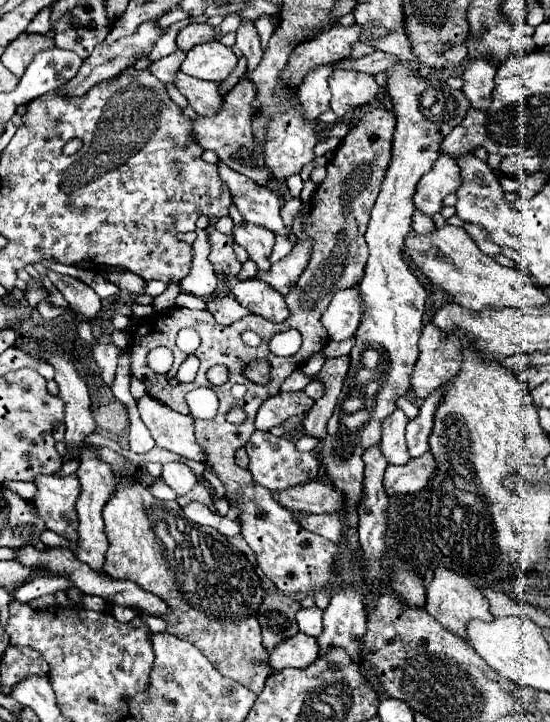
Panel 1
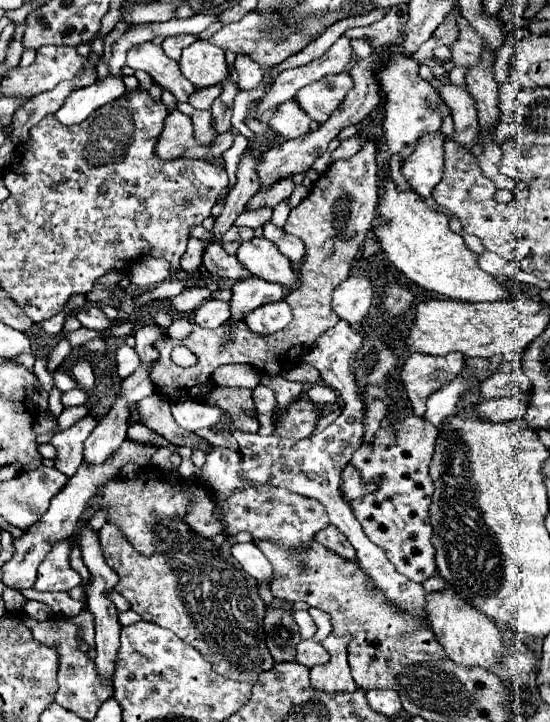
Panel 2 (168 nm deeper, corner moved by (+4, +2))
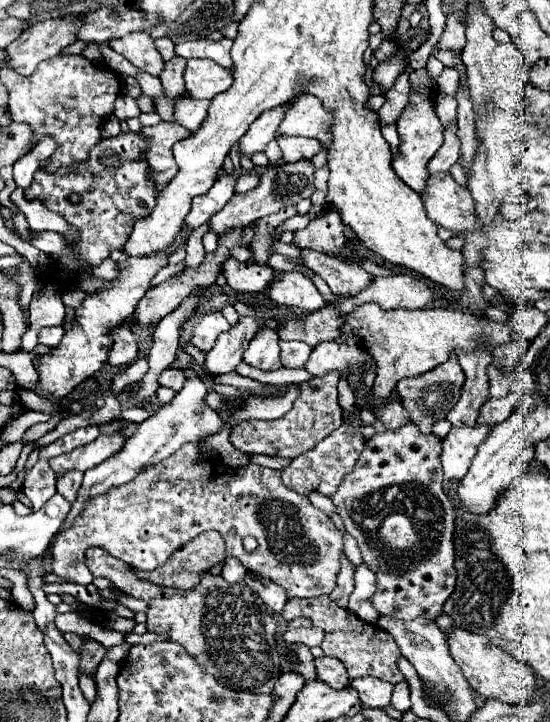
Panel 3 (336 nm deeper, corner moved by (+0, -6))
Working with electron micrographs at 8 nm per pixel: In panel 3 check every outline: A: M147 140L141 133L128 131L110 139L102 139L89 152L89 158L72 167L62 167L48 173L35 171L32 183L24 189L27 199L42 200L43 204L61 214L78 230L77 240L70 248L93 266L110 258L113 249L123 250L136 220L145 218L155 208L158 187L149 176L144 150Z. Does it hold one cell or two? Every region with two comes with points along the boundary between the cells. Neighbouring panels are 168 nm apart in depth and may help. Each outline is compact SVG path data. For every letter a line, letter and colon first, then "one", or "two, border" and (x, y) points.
A: one

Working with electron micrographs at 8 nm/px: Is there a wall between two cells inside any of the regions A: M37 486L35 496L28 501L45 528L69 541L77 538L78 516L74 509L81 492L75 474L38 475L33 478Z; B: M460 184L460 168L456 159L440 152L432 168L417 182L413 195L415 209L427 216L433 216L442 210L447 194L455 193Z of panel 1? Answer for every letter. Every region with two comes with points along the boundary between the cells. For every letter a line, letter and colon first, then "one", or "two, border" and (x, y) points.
A: one
B: one

